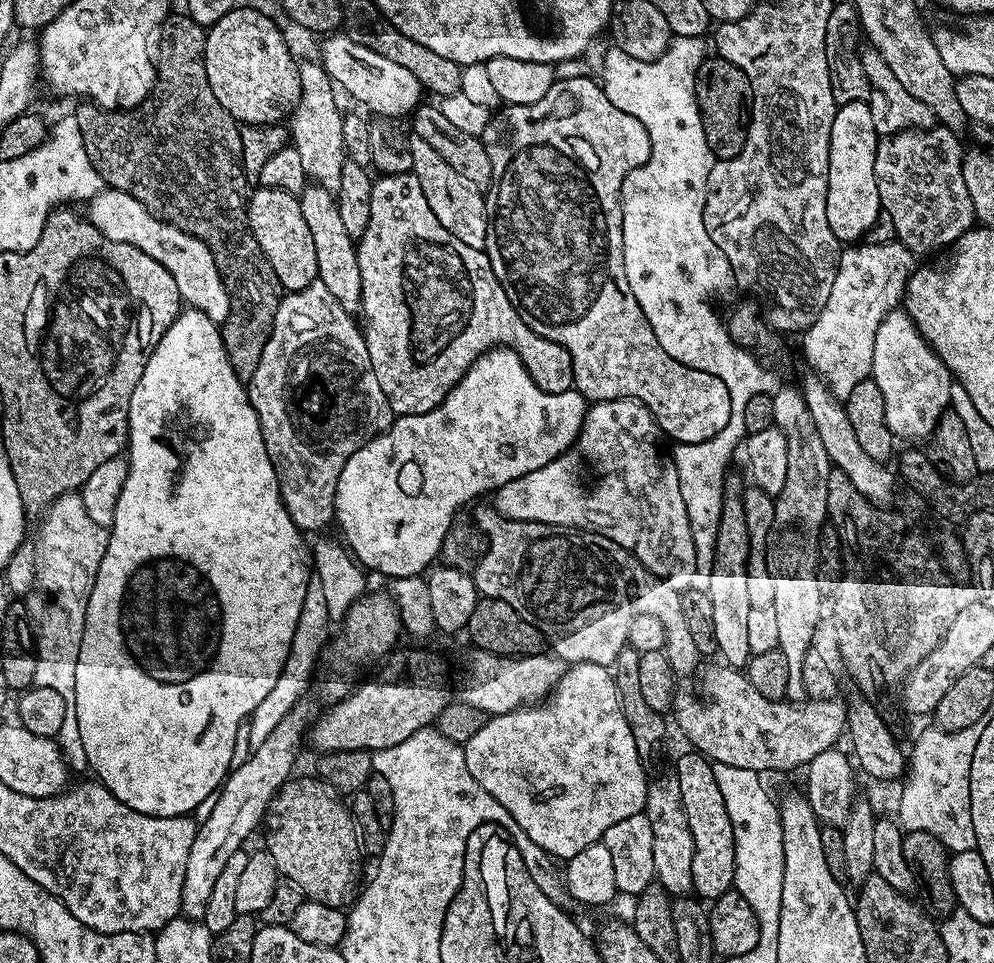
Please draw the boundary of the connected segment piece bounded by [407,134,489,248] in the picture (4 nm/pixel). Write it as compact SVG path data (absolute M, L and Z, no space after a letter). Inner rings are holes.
M415 134L409 135L407 141L408 149L412 152L412 172L422 186L422 194L426 194L426 202L430 202L430 210L434 210L434 218L438 218L438 222L442 222L442 226L446 226L454 238L462 238L466 246L484 248L488 243L489 225L485 193L462 178L462 174L458 174L458 170L454 170L454 166L450 166L450 162L446 162L446 158L442 158L438 150L430 146L430 142Z

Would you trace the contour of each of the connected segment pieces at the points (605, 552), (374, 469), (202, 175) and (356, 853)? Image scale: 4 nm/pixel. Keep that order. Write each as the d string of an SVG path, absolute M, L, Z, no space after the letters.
M492 506L477 510L476 524L488 539L474 571L477 593L489 600L510 602L520 617L544 635L547 647L569 665L597 664L611 669L616 663L616 656L626 646L630 622L638 614L654 614L654 618L662 622L668 635L669 649L694 648L694 641L687 630L686 615L682 612L681 593L658 579L633 553L610 538L587 530L569 530L561 524L511 520Z
M503 346L491 348L489 352L485 352L469 366L466 375L448 392L448 397L438 407L429 412L423 412L421 416L397 415L392 428L386 429L381 436L373 435L368 443L361 445L360 449L346 462L342 468L341 477L338 478L333 506L335 508L334 524L335 527L340 527L340 532L344 535L342 540L348 552L351 553L357 564L363 566L369 573L381 572L386 576L385 578L419 576L427 573L437 563L438 557L441 555L446 534L457 519L456 511L463 504L470 503L475 496L480 496L483 492L495 493L497 488L506 486L506 482L514 482L514 478L522 478L522 474L530 474L534 470L554 462L559 456L565 455L580 437L580 427L584 424L584 415L588 412L589 407L589 401L584 399L583 394L575 390L562 394L550 394L538 387L530 378L520 355L512 348Z
M186 14L169 15L166 21L168 33L158 48L158 75L152 90L152 104L140 112L140 120L116 120L116 124L104 124L100 116L76 116L82 140L94 169L105 185L130 194L160 220L173 224L178 230L201 240L214 254L214 262L224 279L232 313L220 328L220 336L234 366L234 374L242 381L249 381L262 358L262 350L272 333L274 314L280 305L282 289L275 276L274 266L266 258L261 246L248 228L246 197L250 187L243 170L241 125L214 98L210 82L206 78L204 51L205 28Z
M312 774L298 776L288 779L276 791L276 797L270 802L266 817L266 850L274 858L274 866L280 871L281 877L294 882L304 891L309 901L324 903L326 906L341 910L347 909L358 892L356 879L360 876L360 856L362 857L356 821L352 818L345 797L338 790L334 790L334 786Z

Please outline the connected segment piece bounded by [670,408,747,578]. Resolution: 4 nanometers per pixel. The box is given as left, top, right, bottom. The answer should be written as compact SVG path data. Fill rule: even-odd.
M740 408L740 420L728 424L712 439L702 443L676 444L671 449L672 461L678 470L678 482L682 490L682 502L686 502L686 514L690 518L690 534L694 538L696 551L696 575L707 578L712 569L716 553L716 538L720 525L720 511L724 501L724 477L729 467L724 463L724 452L737 453L747 437L745 430L745 410Z

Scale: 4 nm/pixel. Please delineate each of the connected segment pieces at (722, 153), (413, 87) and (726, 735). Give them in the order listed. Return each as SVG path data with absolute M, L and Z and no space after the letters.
M719 54L709 55L696 75L696 101L702 130L716 160L732 160L744 148L748 125L752 123L752 87L744 72Z
M332 34L325 40L328 41L320 48L319 63L323 64L333 85L337 89L345 88L361 104L361 109L369 108L380 118L400 118L396 116L407 117L420 107L422 89L410 70L390 62L390 58L382 58L382 54L374 54L374 50L366 50L366 46L358 46L347 34Z
M719 667L704 672L704 692L708 695L705 700L699 700L692 692L680 690L671 710L671 715L676 716L677 726L692 743L689 745L709 760L761 774L803 769L815 756L833 747L839 736L845 735L848 709L840 698L808 698L803 702L762 698L762 694L750 686L743 671Z

